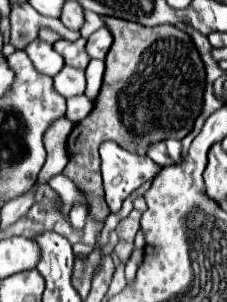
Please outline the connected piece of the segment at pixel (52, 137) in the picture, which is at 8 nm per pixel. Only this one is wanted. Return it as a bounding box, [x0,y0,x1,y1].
[36,120,72,186]

